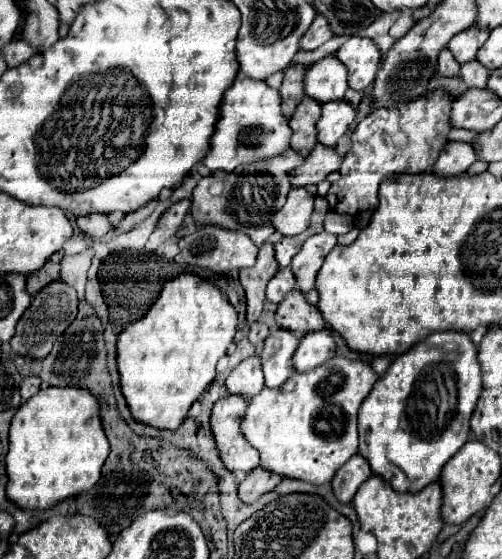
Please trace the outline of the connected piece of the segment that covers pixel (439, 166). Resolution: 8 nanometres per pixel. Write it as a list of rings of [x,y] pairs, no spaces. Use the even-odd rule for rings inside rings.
[[[447,142],[433,172],[441,176],[457,176],[467,172],[467,168],[477,160],[477,150],[469,142]]]

